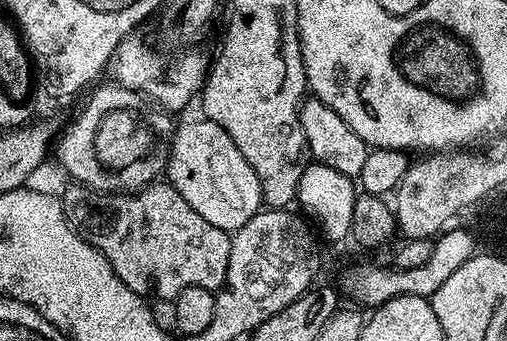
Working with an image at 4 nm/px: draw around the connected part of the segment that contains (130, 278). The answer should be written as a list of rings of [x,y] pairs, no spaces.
[[[155,182],[147,184],[145,188],[133,194],[107,194],[104,192],[93,192],[91,188],[85,186],[70,186],[66,193],[61,193],[62,209],[66,212],[66,221],[69,222],[78,235],[83,236],[96,250],[100,250],[100,254],[104,254],[104,258],[108,258],[108,262],[112,266],[112,270],[116,270],[116,274],[120,278],[120,282],[124,282],[127,292],[134,293],[135,297],[147,298],[146,296],[155,296],[158,300],[173,301],[174,297],[180,294],[180,290],[184,290],[188,286],[200,286],[204,290],[216,293],[225,282],[225,276],[228,274],[229,248],[231,242],[231,233],[220,230],[220,226],[212,226],[212,222],[207,222],[205,218],[200,218],[200,214],[196,214],[196,210],[192,210],[192,206],[188,206],[188,202],[184,202],[184,198],[180,198],[180,194],[172,187],[169,182]]]

